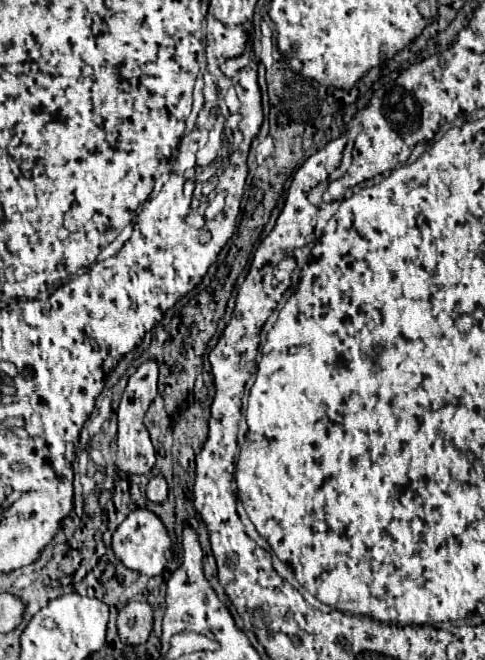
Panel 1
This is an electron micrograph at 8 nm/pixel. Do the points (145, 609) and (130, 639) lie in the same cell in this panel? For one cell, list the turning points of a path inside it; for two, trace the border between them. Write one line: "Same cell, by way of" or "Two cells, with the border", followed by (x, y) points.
Same cell, by way of (138, 624)

